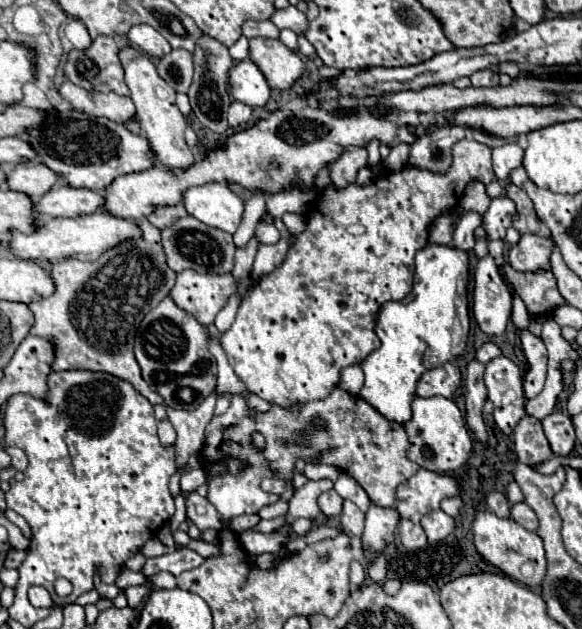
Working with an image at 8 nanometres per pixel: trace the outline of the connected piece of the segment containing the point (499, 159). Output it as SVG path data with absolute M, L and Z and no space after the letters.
M513 142L493 148L493 170L497 180L505 182L509 178L509 172L521 166L521 158L523 158L523 150Z

